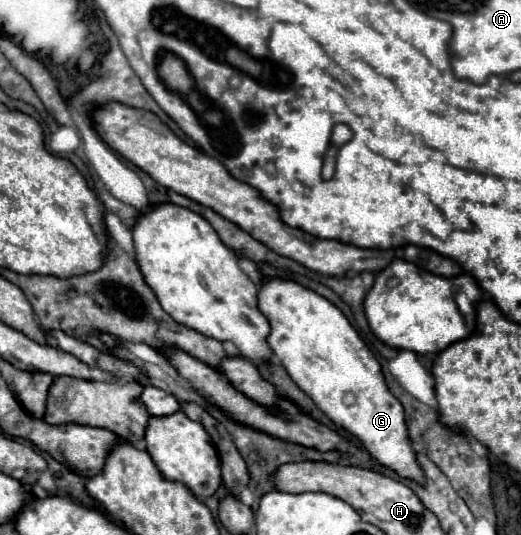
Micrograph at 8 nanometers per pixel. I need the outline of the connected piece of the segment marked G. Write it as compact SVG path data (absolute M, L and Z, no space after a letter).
M278 276L266 278L260 284L258 310L270 322L268 346L294 384L306 392L336 426L342 426L362 440L382 466L422 484L424 476L410 448L402 404L386 388L378 360L346 316L314 290Z

